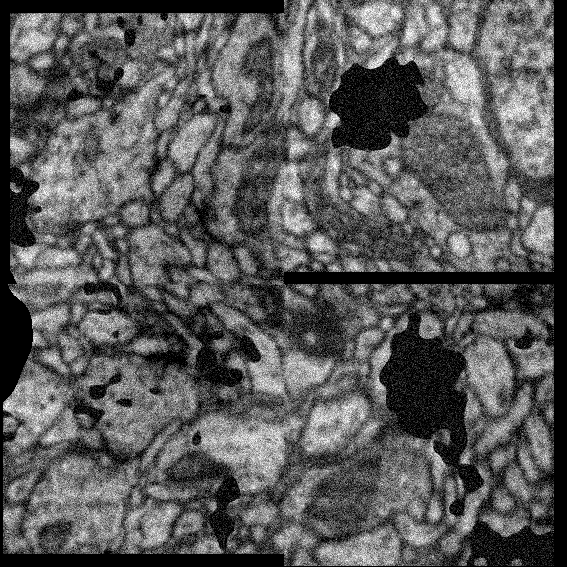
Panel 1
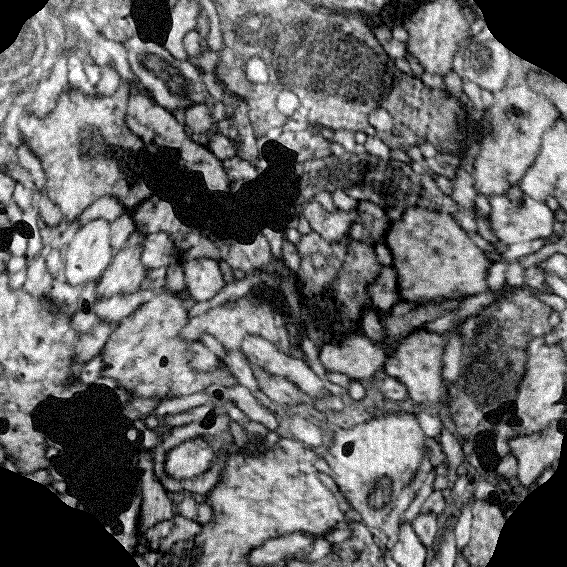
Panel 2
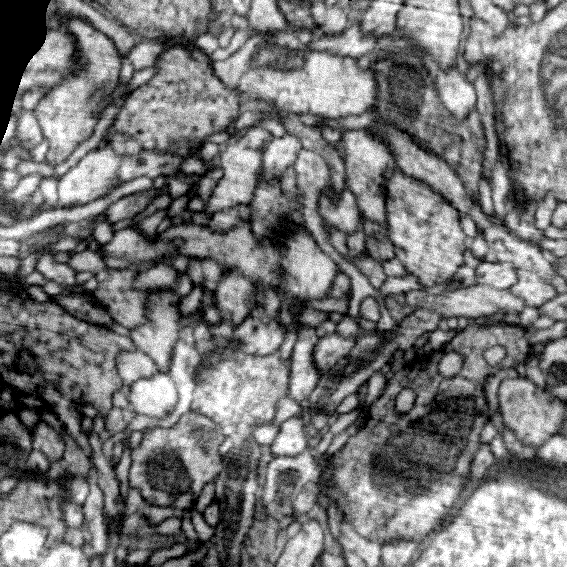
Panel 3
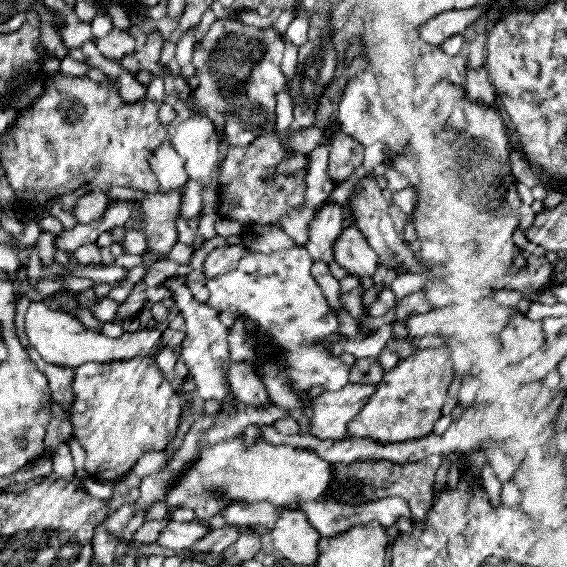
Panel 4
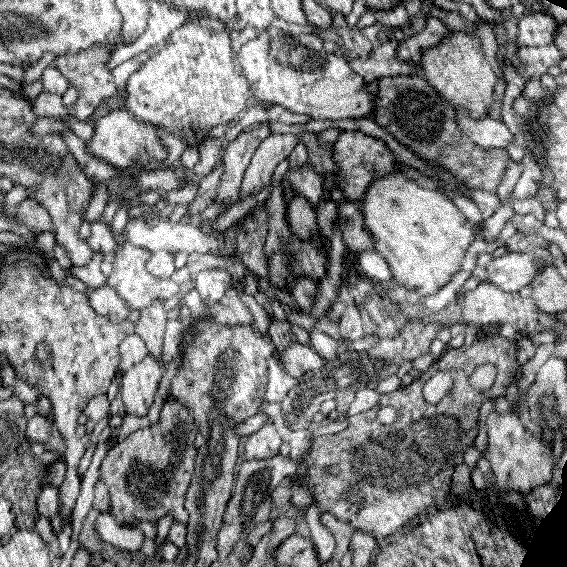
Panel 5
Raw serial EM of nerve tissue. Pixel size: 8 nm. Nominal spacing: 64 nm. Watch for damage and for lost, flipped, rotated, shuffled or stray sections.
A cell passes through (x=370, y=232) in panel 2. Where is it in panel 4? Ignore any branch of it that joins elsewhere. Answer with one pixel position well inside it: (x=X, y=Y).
(x=413, y=303)

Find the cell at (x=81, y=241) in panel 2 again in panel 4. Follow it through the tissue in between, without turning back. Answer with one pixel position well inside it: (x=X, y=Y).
(x=197, y=140)

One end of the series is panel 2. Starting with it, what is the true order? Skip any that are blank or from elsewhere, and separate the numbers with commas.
2, 1, 5, 3, 4

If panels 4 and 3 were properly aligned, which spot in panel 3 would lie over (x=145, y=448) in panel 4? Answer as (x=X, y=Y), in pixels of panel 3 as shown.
(x=216, y=83)

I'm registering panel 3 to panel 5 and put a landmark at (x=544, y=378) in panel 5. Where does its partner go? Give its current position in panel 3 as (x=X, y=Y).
(x=557, y=351)

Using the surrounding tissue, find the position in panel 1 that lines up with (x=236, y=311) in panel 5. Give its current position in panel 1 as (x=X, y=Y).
(x=255, y=257)

